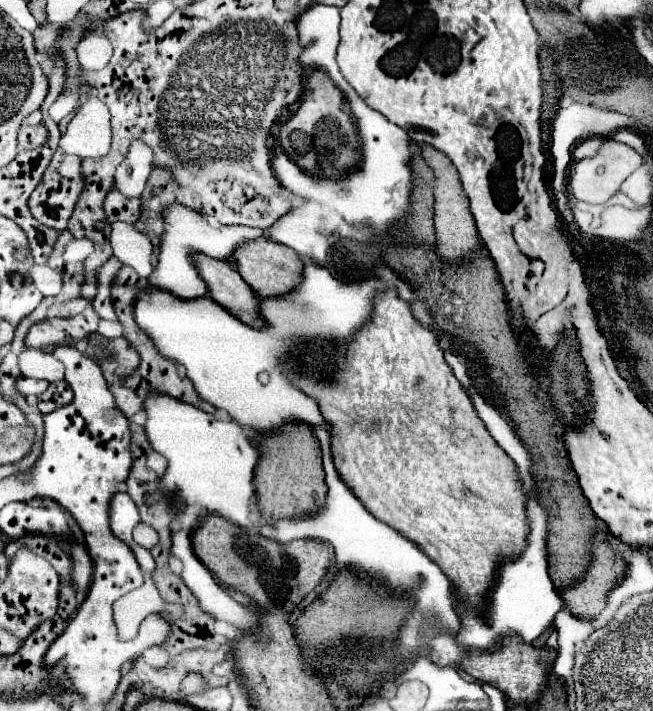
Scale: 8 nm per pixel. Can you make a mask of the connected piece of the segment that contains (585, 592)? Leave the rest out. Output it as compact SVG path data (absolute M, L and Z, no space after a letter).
M600 531L598 537L594 539L594 559L592 559L592 565L588 567L584 579L570 587L570 589L564 589L560 593L560 597L564 599L566 607L570 609L572 615L580 617L580 619L594 619L596 615L600 615L604 609L606 609L606 603L608 603L608 593L622 583L624 579L624 559L622 559L622 553L618 549L620 541L616 541L616 537L612 537L608 531Z

